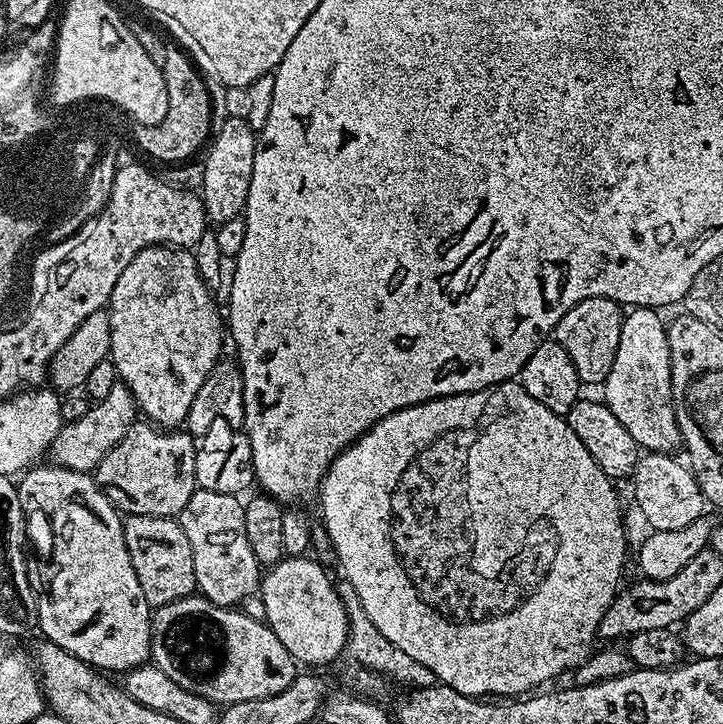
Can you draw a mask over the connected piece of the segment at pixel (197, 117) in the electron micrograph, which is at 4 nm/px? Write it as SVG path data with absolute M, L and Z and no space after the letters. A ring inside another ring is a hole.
M171 39L164 40L160 57L157 66L162 70L162 82L166 82L166 118L157 124L137 127L136 144L146 155L153 156L159 162L175 164L178 160L193 159L197 155L196 151L209 143L214 128L212 96L208 93L209 85L205 77L193 64L192 57Z

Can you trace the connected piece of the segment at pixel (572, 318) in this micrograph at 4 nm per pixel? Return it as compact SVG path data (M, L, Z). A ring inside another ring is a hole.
M586 298L578 302L558 322L554 338L570 354L570 362L574 362L574 370L578 370L578 378L585 385L603 385L610 374L610 366L614 366L614 354L618 354L618 338L622 338L622 322L625 313L621 305L610 298Z

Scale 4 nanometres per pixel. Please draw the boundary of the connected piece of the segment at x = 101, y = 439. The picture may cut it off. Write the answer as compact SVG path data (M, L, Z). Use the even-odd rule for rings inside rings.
M117 382L105 400L97 400L78 418L78 422L63 423L49 446L47 455L51 463L66 470L78 470L89 474L95 473L96 468L106 458L106 454L126 434L126 430L137 419L138 409L136 399L124 384Z

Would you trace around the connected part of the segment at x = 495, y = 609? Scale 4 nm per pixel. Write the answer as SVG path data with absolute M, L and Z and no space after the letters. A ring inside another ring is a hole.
M510 379L477 392L412 404L382 418L350 447L337 454L320 483L318 497L320 516L324 519L322 531L327 543L332 543L336 551L336 560L344 571L343 579L354 586L362 609L383 637L426 666L439 683L462 694L477 698L516 698L539 689L544 686L539 684L563 672L571 673L593 655L592 643L598 640L602 614L606 614L622 584L620 575L624 572L624 551L628 548L616 488L598 462L590 458L590 450L582 446L578 434L570 430L567 419L542 406L538 398L530 398L520 383Z

